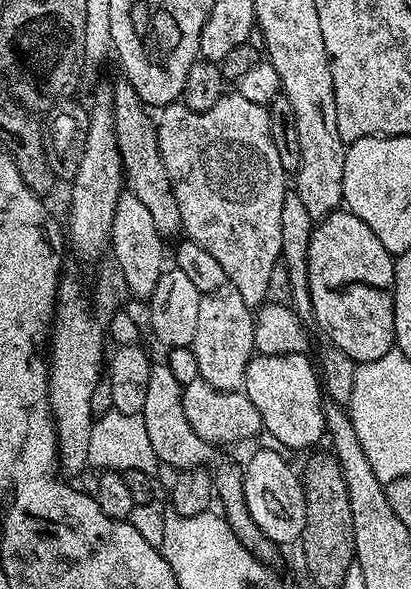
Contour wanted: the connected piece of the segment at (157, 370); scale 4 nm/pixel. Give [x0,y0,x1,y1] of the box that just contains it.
[140,350,215,470]

